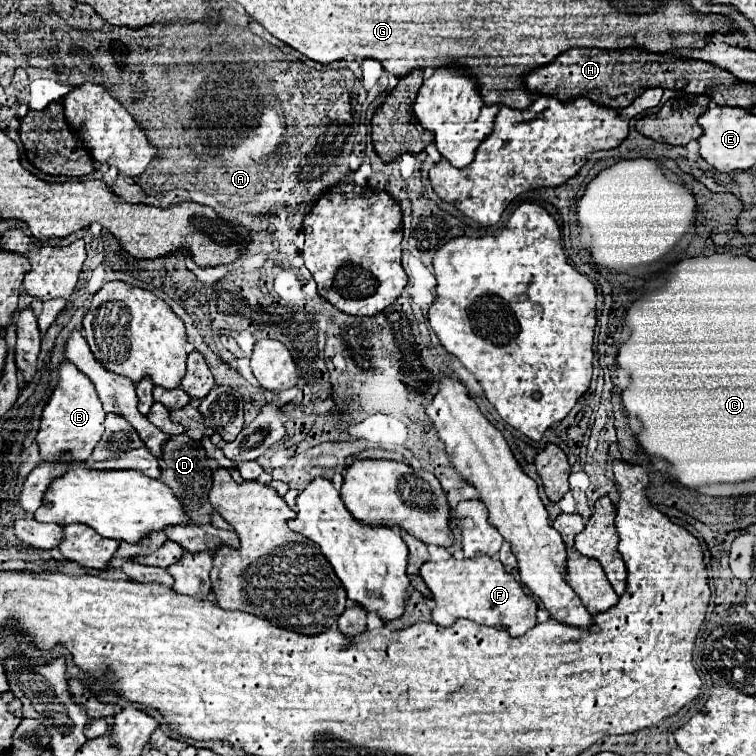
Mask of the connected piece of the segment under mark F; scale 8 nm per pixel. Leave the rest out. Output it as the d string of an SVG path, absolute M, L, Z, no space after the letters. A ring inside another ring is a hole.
M478 555L462 561L454 557L436 563L428 561L422 565L420 575L436 601L432 619L442 627L454 625L454 621L464 617L490 627L506 627L506 631L512 637L518 637L538 623L536 601L524 591L524 587L512 577L512 573L504 569L504 565L498 559L492 559L488 555Z

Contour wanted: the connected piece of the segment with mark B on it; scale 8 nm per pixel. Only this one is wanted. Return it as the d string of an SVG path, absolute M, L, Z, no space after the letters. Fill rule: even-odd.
M66 361L60 367L60 381L48 405L44 407L40 431L36 435L40 459L46 463L64 463L64 461L86 463L104 433L104 417L106 413L102 409L102 403L98 401L96 389L90 383L90 379L80 369L74 369L74 365ZM66 455L70 455L70 459L66 459Z

